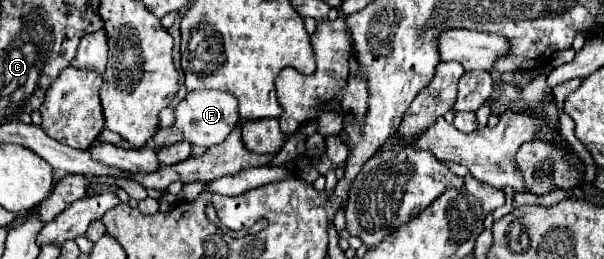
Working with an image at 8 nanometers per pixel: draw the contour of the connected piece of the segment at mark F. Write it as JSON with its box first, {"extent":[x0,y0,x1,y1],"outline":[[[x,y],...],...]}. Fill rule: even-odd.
{"extent":[175,90,239,148],"outline":[[[193,90],[193,92],[187,92],[187,96],[175,108],[175,114],[177,114],[175,126],[183,132],[185,140],[191,142],[193,146],[207,146],[207,148],[223,142],[223,138],[227,138],[229,132],[239,122],[237,98],[233,94],[219,92],[219,90]]]}

